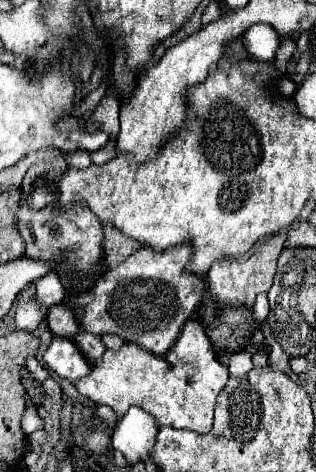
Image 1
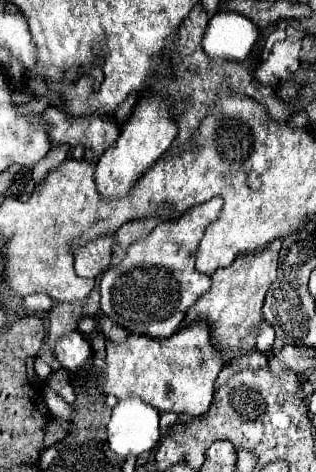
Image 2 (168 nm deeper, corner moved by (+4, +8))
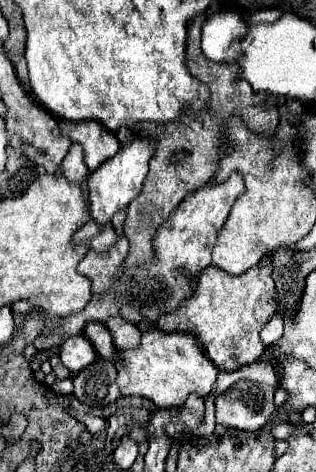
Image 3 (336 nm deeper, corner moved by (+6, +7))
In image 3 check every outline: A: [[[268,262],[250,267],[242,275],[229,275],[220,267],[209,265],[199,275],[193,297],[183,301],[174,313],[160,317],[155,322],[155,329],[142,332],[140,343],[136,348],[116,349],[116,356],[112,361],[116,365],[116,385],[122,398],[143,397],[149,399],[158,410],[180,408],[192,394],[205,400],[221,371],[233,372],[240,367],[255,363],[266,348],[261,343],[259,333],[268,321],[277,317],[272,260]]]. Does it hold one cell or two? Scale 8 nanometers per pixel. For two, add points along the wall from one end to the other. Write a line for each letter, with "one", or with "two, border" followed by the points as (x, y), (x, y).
A: two, border (155, 329), (157, 328), (165, 332), (178, 331), (190, 333), (220, 371)

